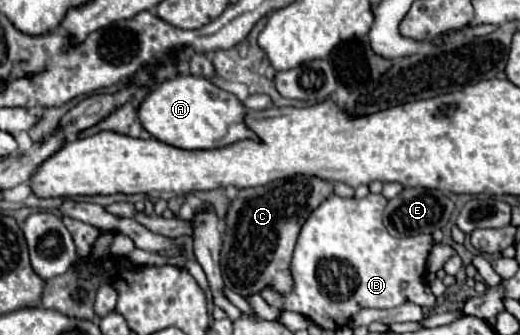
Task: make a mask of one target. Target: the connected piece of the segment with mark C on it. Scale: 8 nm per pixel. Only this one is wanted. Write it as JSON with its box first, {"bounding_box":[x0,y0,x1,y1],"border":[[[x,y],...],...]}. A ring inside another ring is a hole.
{"bounding_box":[220,175,334,297],"border":[[[292,175],[262,187],[242,189],[232,201],[226,233],[220,251],[220,269],[224,285],[240,297],[252,297],[262,289],[272,289],[280,295],[294,287],[290,261],[298,233],[310,213],[328,197],[334,195],[334,183],[314,175]]]}

